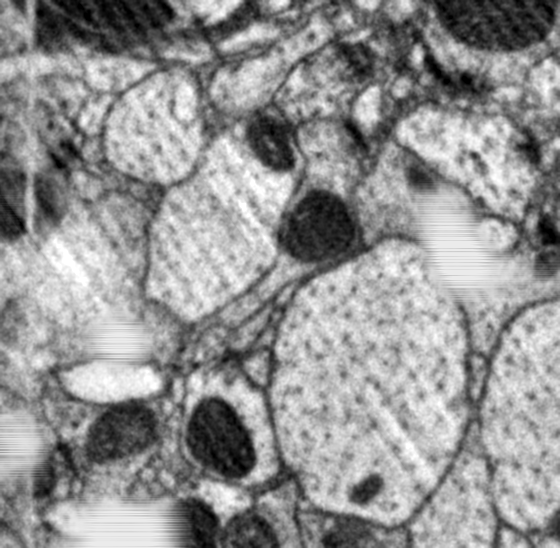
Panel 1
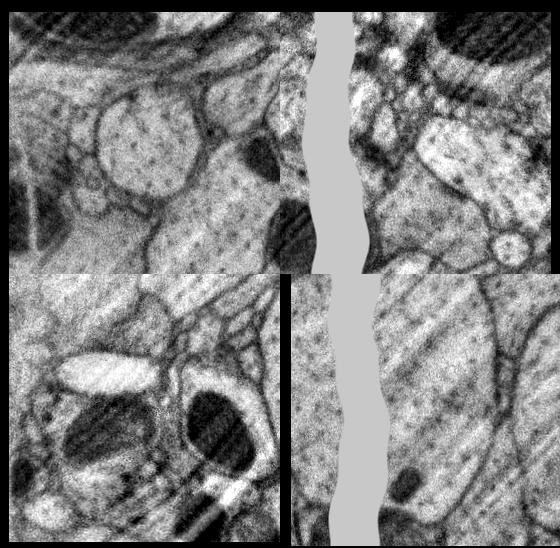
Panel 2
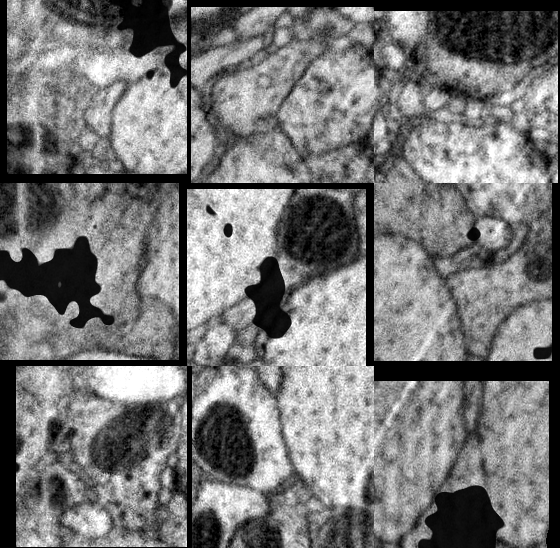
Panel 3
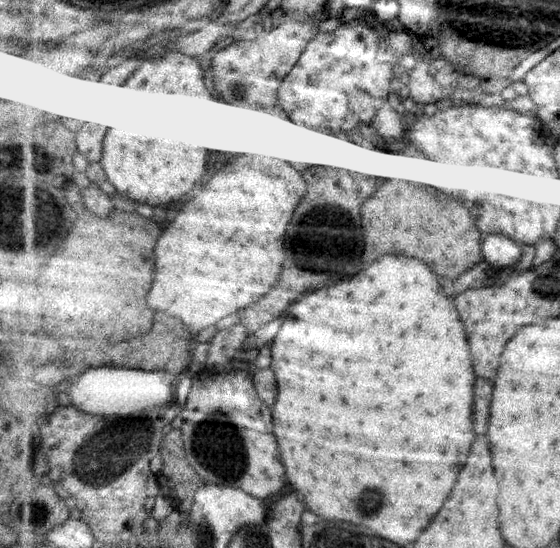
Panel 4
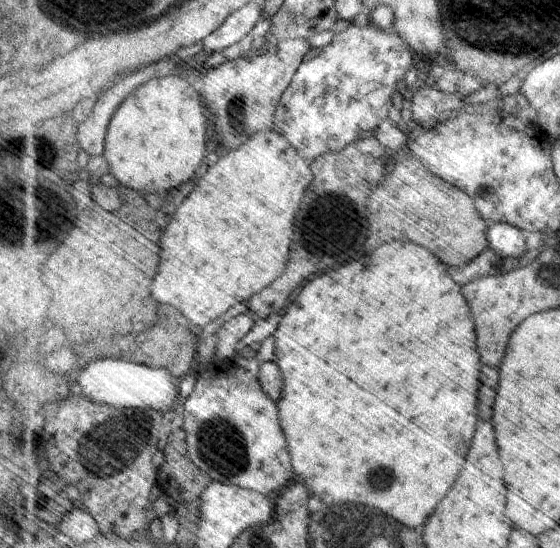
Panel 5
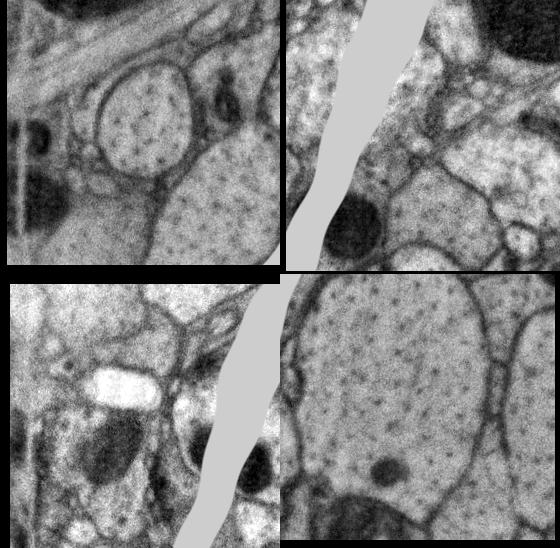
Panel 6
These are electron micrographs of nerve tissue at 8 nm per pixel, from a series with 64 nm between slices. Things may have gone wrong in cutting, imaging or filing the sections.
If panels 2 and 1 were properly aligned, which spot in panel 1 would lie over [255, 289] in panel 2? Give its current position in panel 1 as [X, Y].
[270, 296]

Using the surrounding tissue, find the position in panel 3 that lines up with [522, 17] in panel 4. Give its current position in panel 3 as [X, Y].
[517, 34]

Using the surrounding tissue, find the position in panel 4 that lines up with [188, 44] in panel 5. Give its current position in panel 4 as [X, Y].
[194, 22]

